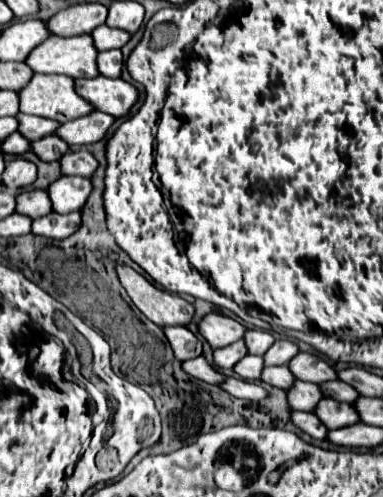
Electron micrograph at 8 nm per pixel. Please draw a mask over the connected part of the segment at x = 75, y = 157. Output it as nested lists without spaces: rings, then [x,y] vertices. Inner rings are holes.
[[[79,150],[79,152],[67,152],[61,160],[61,174],[77,174],[77,176],[85,176],[89,178],[95,168],[97,168],[97,160],[87,152],[87,150]]]

